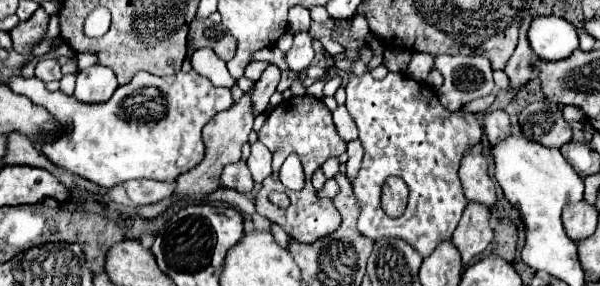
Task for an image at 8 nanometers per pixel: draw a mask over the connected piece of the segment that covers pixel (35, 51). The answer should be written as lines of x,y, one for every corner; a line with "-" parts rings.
58,36
57,38
43,40
40,44
36,45
32,49
30,56
34,56
34,59
37,59
37,61
41,60
43,58
42,56
47,54
52,49
53,42
55,40
61,40
61,37

